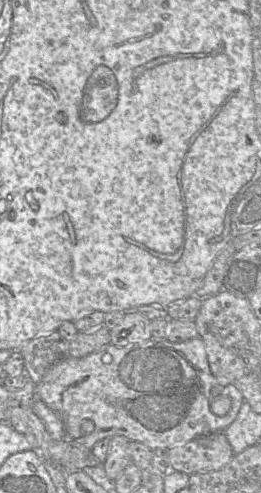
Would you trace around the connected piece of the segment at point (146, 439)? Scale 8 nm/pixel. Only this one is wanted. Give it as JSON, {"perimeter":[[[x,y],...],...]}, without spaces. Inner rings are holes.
{"perimeter":[[[197,337],[181,343],[174,343],[166,339],[149,339],[147,341],[133,343],[124,347],[107,345],[103,349],[81,359],[66,358],[54,366],[47,373],[42,382],[36,385],[36,396],[41,399],[48,407],[60,415],[66,428],[67,438],[70,440],[74,441],[85,436],[82,430],[82,424],[84,421],[92,421],[95,425],[95,430],[99,430],[99,438],[101,438],[100,440],[112,438],[114,436],[124,436],[130,440],[144,444],[151,450],[169,450],[172,447],[184,444],[197,437],[215,432],[223,432],[235,420],[241,404],[245,400],[240,390],[234,385],[230,383],[221,385],[218,383],[218,381],[219,378],[216,377],[210,370],[205,345],[200,338]],[[219,395],[228,396],[231,400],[231,407],[227,414],[223,416],[214,414],[210,409],[212,400]]]}

